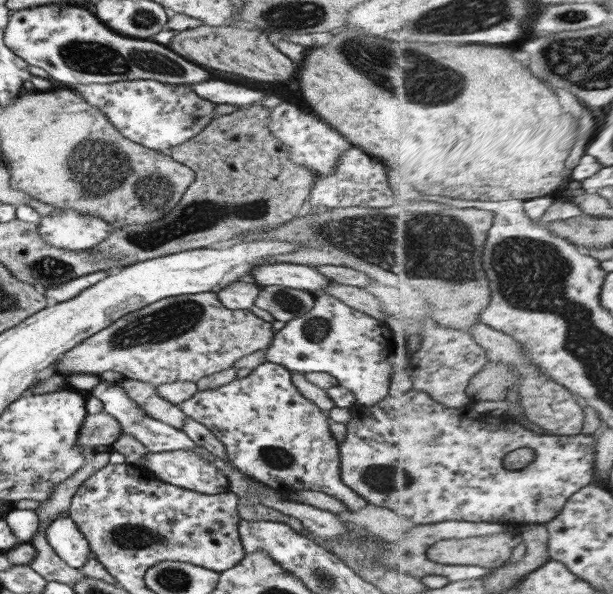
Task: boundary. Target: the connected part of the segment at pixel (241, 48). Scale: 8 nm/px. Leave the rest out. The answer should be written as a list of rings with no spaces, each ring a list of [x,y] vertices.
[[[243,25],[195,27],[175,32],[167,46],[170,51],[201,68],[233,73],[243,79],[261,81],[261,83],[283,82],[295,76],[297,68],[291,60],[285,58],[274,44],[269,43],[264,32]]]

